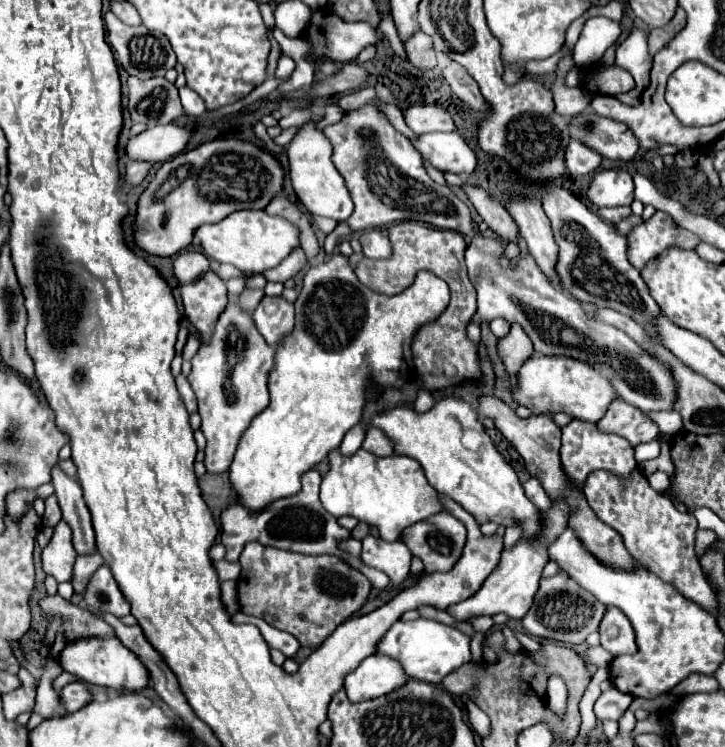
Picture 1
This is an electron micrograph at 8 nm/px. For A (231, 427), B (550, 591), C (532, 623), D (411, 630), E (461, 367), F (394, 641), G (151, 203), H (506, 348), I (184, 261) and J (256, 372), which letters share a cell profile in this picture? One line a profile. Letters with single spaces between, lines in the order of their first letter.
A J
B C
D F
E
G
H
I

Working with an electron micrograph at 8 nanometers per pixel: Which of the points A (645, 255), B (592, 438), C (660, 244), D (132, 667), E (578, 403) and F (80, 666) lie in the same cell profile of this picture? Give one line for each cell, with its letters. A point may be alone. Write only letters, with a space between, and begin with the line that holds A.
A C
B
D F
E

